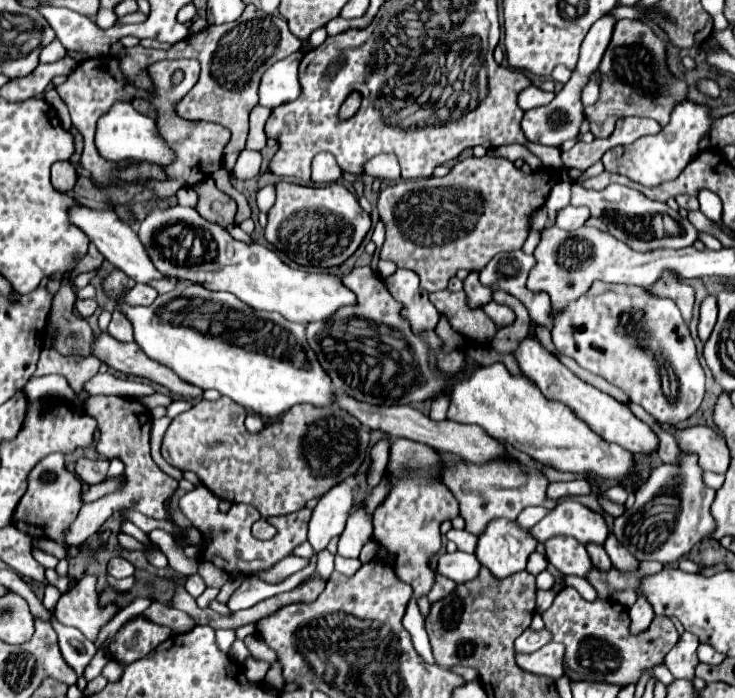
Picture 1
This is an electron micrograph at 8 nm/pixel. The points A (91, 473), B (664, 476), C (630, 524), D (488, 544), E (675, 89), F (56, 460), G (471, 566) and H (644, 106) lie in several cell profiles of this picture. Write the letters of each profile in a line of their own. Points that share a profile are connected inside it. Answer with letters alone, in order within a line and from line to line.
A
B C
D
E H
F
G

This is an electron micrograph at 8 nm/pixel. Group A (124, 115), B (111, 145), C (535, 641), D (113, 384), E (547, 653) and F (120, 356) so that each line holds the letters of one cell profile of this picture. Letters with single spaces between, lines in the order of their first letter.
A B
C
D
E
F

